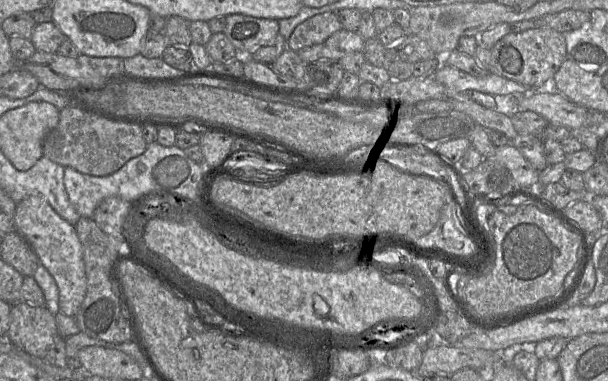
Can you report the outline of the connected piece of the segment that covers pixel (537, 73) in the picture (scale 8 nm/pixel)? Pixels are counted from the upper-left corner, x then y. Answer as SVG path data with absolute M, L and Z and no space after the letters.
M536 27L513 32L502 37L490 49L492 66L489 72L515 81L530 89L546 89L567 57L566 40L562 33L550 27Z

